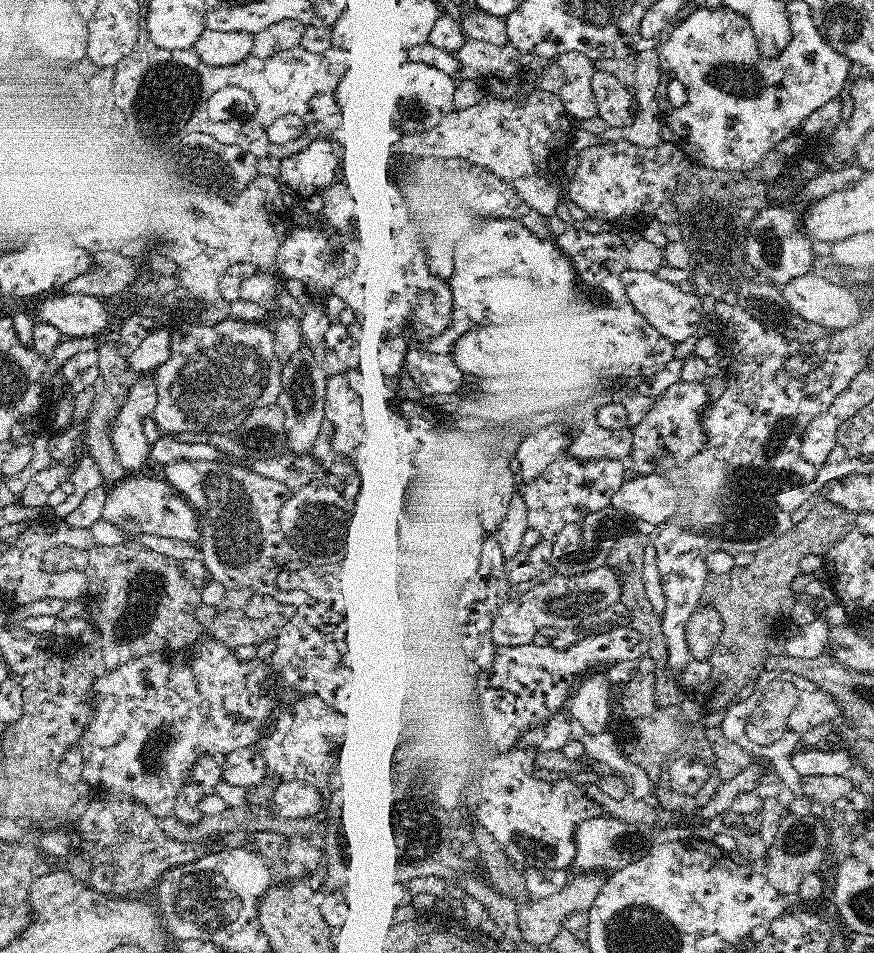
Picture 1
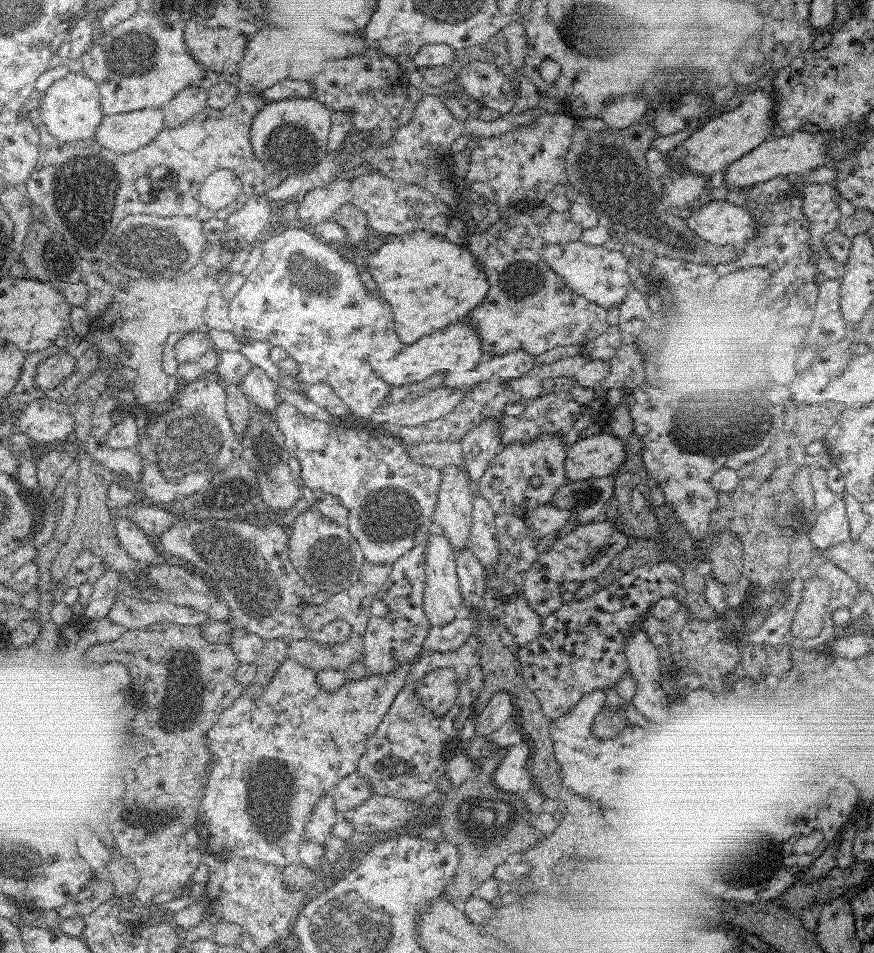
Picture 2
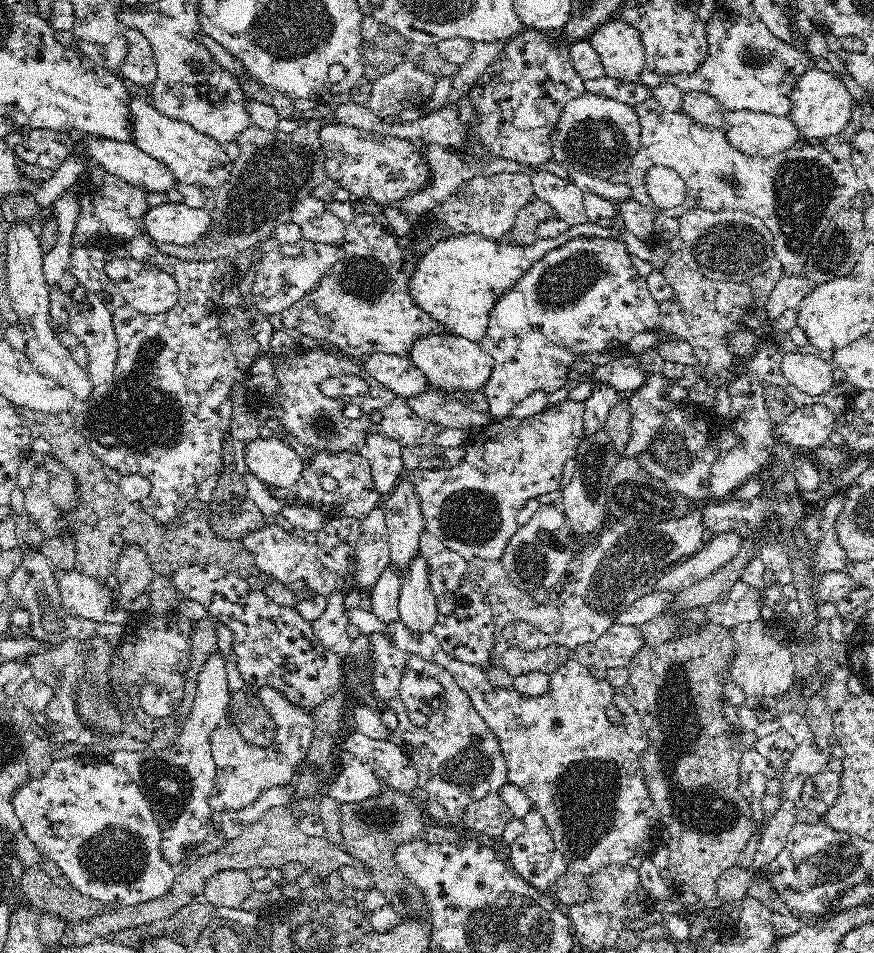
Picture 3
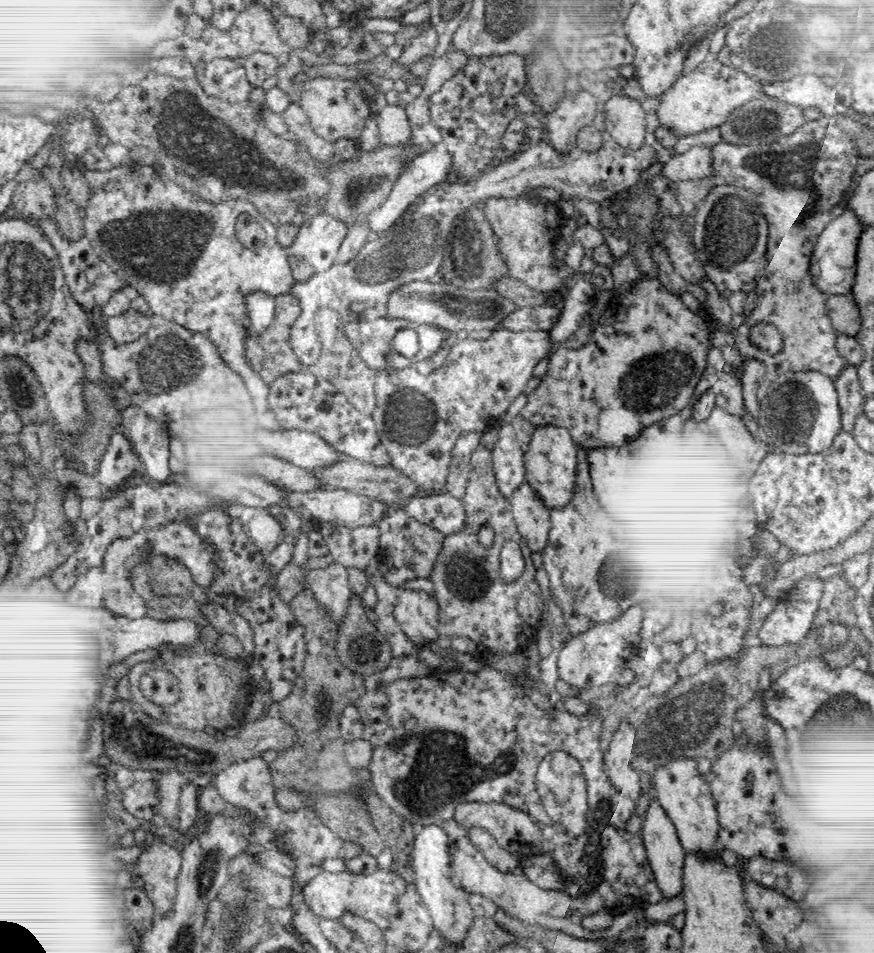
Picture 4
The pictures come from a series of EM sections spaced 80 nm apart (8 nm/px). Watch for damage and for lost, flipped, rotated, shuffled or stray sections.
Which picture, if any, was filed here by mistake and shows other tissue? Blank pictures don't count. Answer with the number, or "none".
none

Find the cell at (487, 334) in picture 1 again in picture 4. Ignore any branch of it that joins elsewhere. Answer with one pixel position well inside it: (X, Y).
(550, 459)

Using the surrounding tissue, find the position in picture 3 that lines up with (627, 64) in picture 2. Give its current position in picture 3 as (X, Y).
(259, 62)

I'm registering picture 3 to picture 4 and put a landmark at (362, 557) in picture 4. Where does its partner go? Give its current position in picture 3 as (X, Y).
(324, 532)

